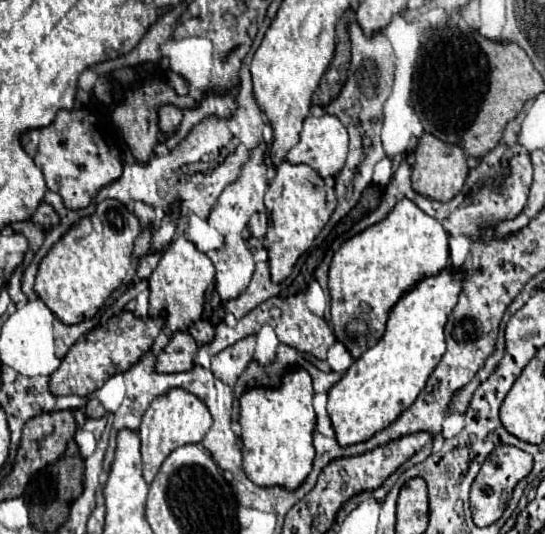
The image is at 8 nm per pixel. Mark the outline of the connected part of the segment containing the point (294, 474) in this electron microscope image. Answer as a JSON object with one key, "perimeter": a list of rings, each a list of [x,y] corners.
{"perimeter":[[[297,369],[285,375],[283,385],[275,391],[251,389],[241,397],[241,443],[243,469],[259,487],[289,487],[295,491],[313,469],[313,431],[317,413],[313,409],[311,375]]]}

